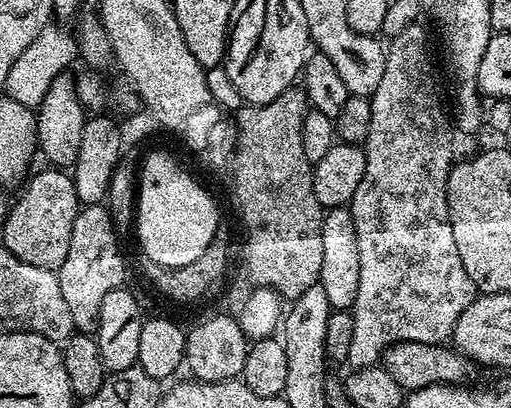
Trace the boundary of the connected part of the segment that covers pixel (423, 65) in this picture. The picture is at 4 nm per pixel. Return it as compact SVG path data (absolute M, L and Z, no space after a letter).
M418 23L407 27L398 37L388 42L386 52L386 67L379 87L375 88L371 103L371 131L367 131L367 139L363 142L367 171L363 171L363 180L359 182L359 191L355 191L351 202L351 212L355 223L355 235L359 239L359 295L355 295L355 303L351 310L355 323L355 335L351 335L351 351L348 364L354 370L368 369L376 366L385 355L386 349L405 341L440 345L448 342L453 335L455 323L467 307L471 307L475 290L471 275L467 275L463 267L463 259L459 259L459 251L455 247L455 234L451 231L451 219L447 207L447 179L449 171L454 164L453 133L451 117L445 114L445 105L441 102L441 89L437 86L437 73L433 70L433 57L429 54L429 37L425 34L424 24Z

